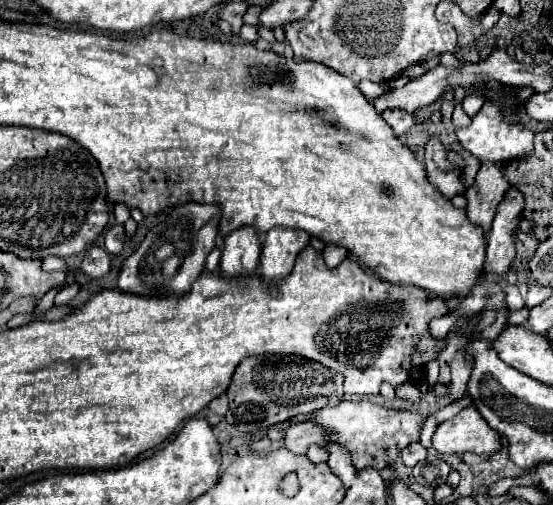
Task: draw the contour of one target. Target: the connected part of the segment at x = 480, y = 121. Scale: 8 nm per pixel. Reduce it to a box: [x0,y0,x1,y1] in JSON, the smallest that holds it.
[456,102,534,162]

